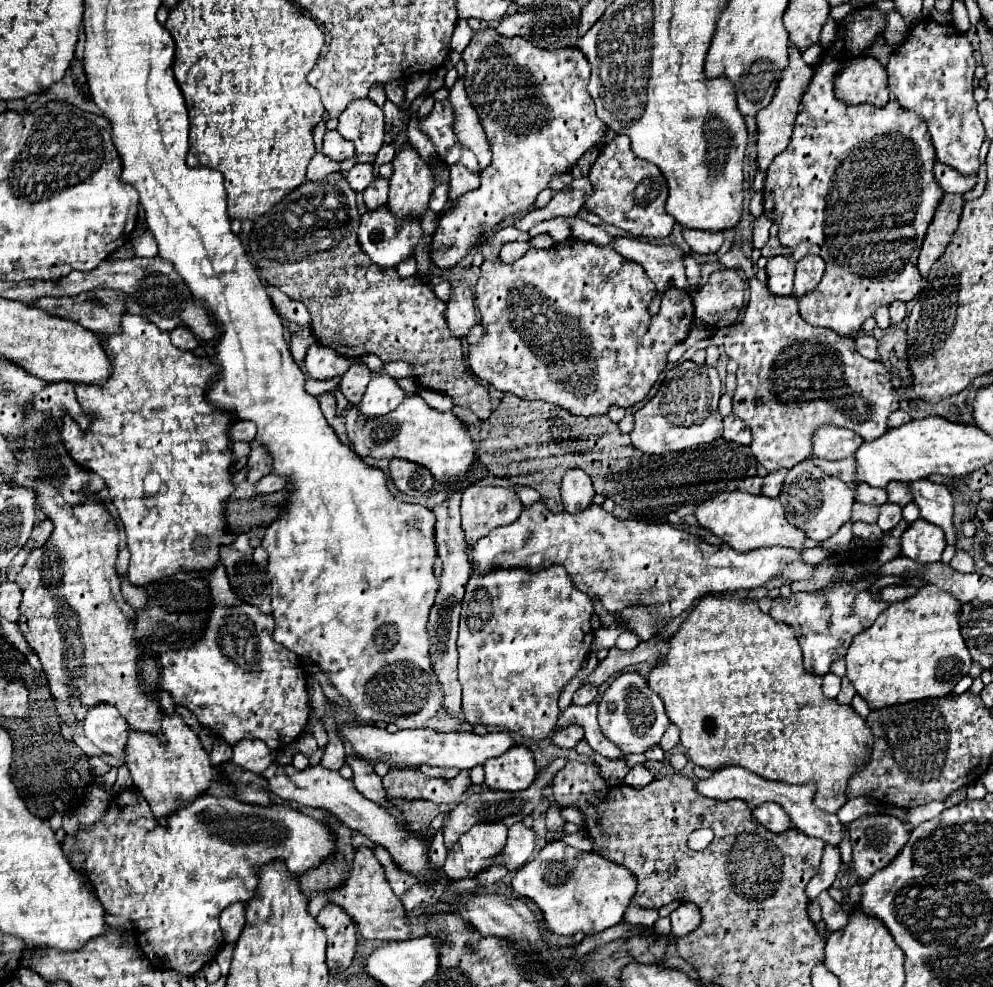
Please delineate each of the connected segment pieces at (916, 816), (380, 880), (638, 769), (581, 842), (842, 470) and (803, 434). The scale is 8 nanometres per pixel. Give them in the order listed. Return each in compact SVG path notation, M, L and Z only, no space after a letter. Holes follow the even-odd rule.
M927 802L927 804L919 806L919 808L907 810L907 820L909 820L911 828L917 828L921 822L927 822L927 820L939 816L943 810L945 810L943 802Z
M361 846L355 852L355 862L353 862L353 870L349 880L339 888L333 890L329 894L319 894L313 900L309 900L309 914L317 916L319 910L327 904L333 902L337 906L341 906L343 910L347 910L347 914L355 920L359 932L363 938L367 940L383 940L383 942L403 942L411 938L411 928L407 922L407 912L401 904L401 900L393 894L381 864L377 862L377 858L373 856L373 852L365 846Z
M637 764L637 766L633 766L633 768L629 770L629 774L625 776L623 784L625 784L625 786L631 786L631 788L645 788L647 784L653 782L653 778L655 778L655 776L653 776L645 766Z
M581 829L575 834L561 834L561 840L567 845L572 846L580 851L590 852L593 850L589 834L584 829Z
M813 458L813 464L817 468L821 468L827 476L835 476L847 484L851 484L851 472L855 472L855 464L851 464L851 458L843 458L843 460L821 460L821 458Z
M805 256L799 262L797 278L795 278L795 296L775 296L761 284L757 278L749 280L749 304L745 308L743 320L729 326L725 336L725 354L739 362L737 370L737 388L733 396L733 412L751 426L751 434L755 440L751 442L751 450L757 462L769 472L779 468L793 468L807 456L811 456L811 436L815 428L821 424L833 424L847 430L857 432L865 442L879 438L887 430L887 416L899 408L897 390L891 384L891 376L883 364L877 360L867 360L855 352L853 340L843 338L827 328L807 326L807 322L799 316L797 300L805 292L813 290L825 272L825 260L819 256ZM825 392L833 400L825 398Z

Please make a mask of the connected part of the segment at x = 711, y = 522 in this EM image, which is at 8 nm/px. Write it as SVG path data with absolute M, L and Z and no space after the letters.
M721 492L713 496L711 500L703 502L695 510L697 524L701 528L711 530L715 536L723 538L735 552L747 552L755 548L769 548L769 546L789 546L789 548L799 548L807 536L803 532L791 528L787 524L787 518L783 514L783 506L779 504L777 498L767 498L767 496L755 496L747 492Z

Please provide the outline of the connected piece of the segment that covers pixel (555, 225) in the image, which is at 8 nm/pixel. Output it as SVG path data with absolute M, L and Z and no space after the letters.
M557 217L552 220L540 222L537 226L533 226L529 230L531 237L542 233L548 233L556 244L564 242L572 236L570 226L564 217Z

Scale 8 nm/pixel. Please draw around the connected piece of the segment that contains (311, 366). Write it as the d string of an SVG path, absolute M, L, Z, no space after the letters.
M313 344L305 356L305 368L315 380L331 380L335 376L343 376L351 364L351 358L345 358L321 344Z

